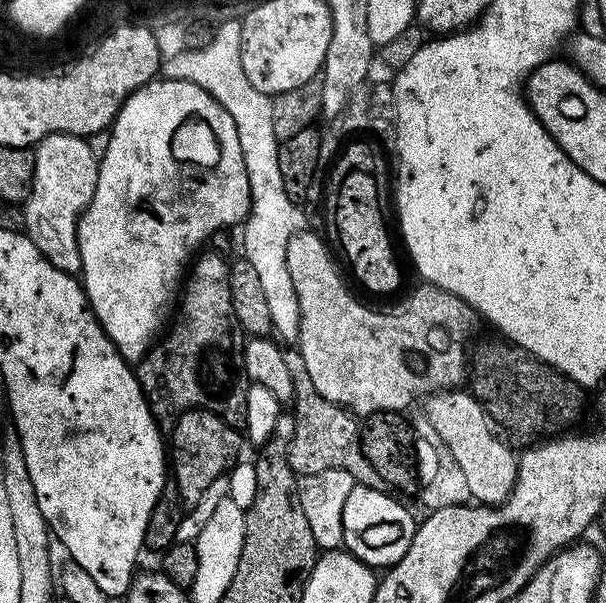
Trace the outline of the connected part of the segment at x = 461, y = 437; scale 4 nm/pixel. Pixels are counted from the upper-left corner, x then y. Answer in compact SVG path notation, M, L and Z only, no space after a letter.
M455 388L429 395L424 402L424 405L426 405L426 418L430 421L431 428L438 433L439 440L446 445L444 447L445 453L453 456L456 464L460 464L460 472L464 472L471 499L478 504L497 506L498 503L506 501L512 492L514 482L518 478L518 458L516 454L509 450L511 447L505 441L502 443L497 438L499 435L492 429L486 409L482 407L482 403L474 397L473 393L466 391L465 394L464 391L465 389Z

